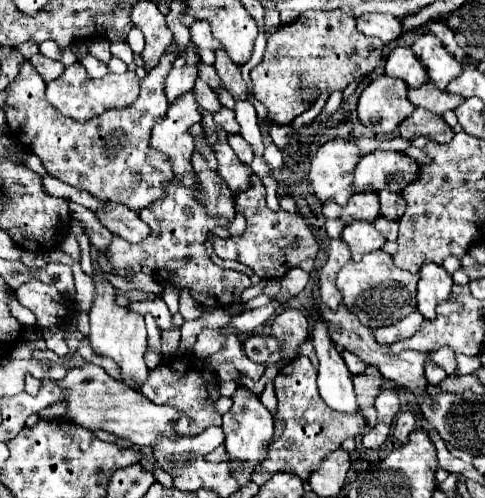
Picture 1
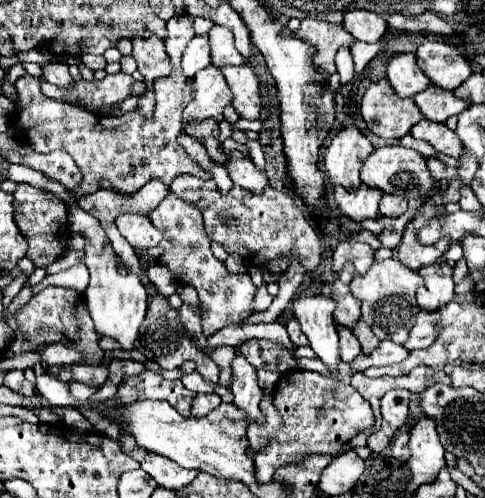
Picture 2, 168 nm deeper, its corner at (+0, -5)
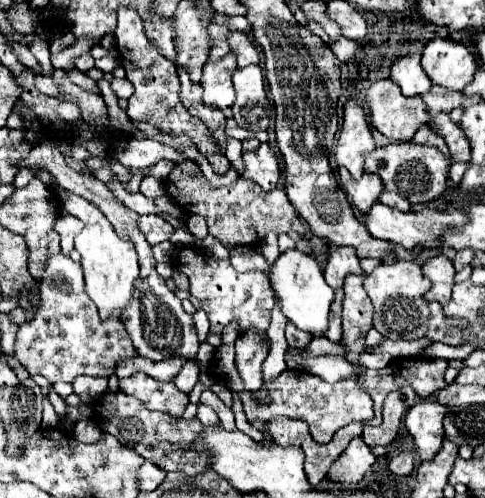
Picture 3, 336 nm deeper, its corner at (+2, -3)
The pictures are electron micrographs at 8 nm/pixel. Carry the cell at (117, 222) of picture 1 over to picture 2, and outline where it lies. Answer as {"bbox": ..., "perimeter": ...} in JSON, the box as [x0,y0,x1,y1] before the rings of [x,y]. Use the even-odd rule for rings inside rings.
{"bbox":[116,215,162,247],"perimeter":[[[120,215],[116,225],[132,247],[154,247],[162,241],[162,233],[144,215]]]}

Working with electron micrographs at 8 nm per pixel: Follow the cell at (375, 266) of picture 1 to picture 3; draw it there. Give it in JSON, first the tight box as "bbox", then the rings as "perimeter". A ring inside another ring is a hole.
{"bbox":[364,261,430,341],"perimeter":[[[394,261],[390,265],[380,263],[372,275],[366,275],[364,289],[374,305],[374,329],[384,337],[398,341],[414,341],[426,335],[428,301],[424,293],[430,289],[430,281],[422,275],[422,267],[416,261]]]}

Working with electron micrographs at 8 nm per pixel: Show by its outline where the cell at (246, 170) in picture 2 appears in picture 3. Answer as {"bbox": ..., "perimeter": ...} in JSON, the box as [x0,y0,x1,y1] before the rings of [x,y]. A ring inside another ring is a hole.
{"bbox":[242,143,280,191],"perimeter":[[[260,143],[256,151],[244,153],[244,165],[246,165],[246,171],[242,177],[252,179],[264,191],[270,191],[278,185],[280,163],[274,149],[268,143]]]}

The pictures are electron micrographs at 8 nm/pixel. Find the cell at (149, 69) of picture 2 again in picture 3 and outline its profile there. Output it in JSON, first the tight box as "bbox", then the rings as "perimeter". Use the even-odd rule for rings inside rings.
{"bbox":[114,7,228,173],"perimeter":[[[118,7],[118,27],[114,31],[114,39],[116,39],[116,49],[120,53],[120,65],[126,69],[126,79],[134,85],[134,95],[128,99],[128,109],[126,109],[128,117],[146,121],[166,133],[186,133],[196,143],[198,151],[214,165],[214,171],[226,173],[228,171],[226,157],[220,153],[218,145],[214,143],[214,137],[198,117],[192,117],[186,111],[186,107],[180,101],[180,79],[174,63],[168,61],[164,55],[160,55],[158,49],[146,39],[142,19],[134,9]]]}

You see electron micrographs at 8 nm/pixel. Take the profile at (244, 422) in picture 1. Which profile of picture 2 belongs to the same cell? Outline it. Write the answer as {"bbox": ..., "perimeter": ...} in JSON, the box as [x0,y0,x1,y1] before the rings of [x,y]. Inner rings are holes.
{"bbox":[230,355,264,425],"perimeter":[[[238,355],[232,361],[232,371],[234,371],[234,383],[230,391],[234,393],[234,405],[240,411],[244,411],[248,423],[264,425],[264,415],[258,407],[262,399],[262,389],[258,387],[256,381],[256,369],[242,355]]]}

